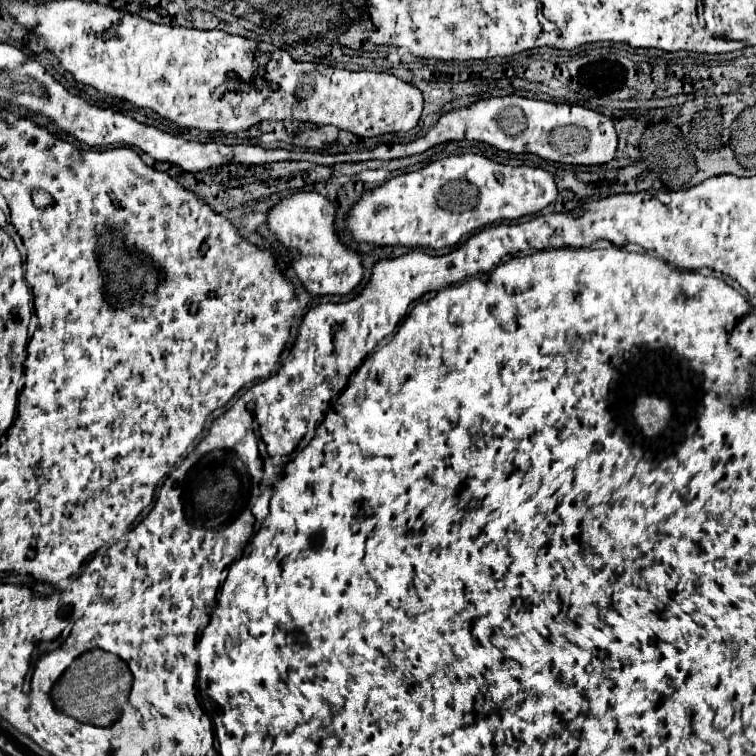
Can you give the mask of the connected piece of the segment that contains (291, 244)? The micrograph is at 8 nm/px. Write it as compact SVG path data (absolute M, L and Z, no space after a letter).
M297 192L269 210L267 226L277 234L283 246L299 254L293 270L311 294L347 294L363 280L363 258L357 250L347 248L335 230L337 210L325 196L317 192Z

